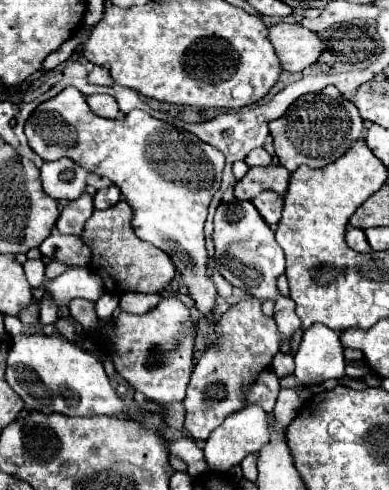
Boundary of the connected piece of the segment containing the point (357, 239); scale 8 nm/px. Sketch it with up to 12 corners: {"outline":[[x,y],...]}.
{"outline":[[349,226],[349,248],[357,252],[369,252],[363,230]]}

